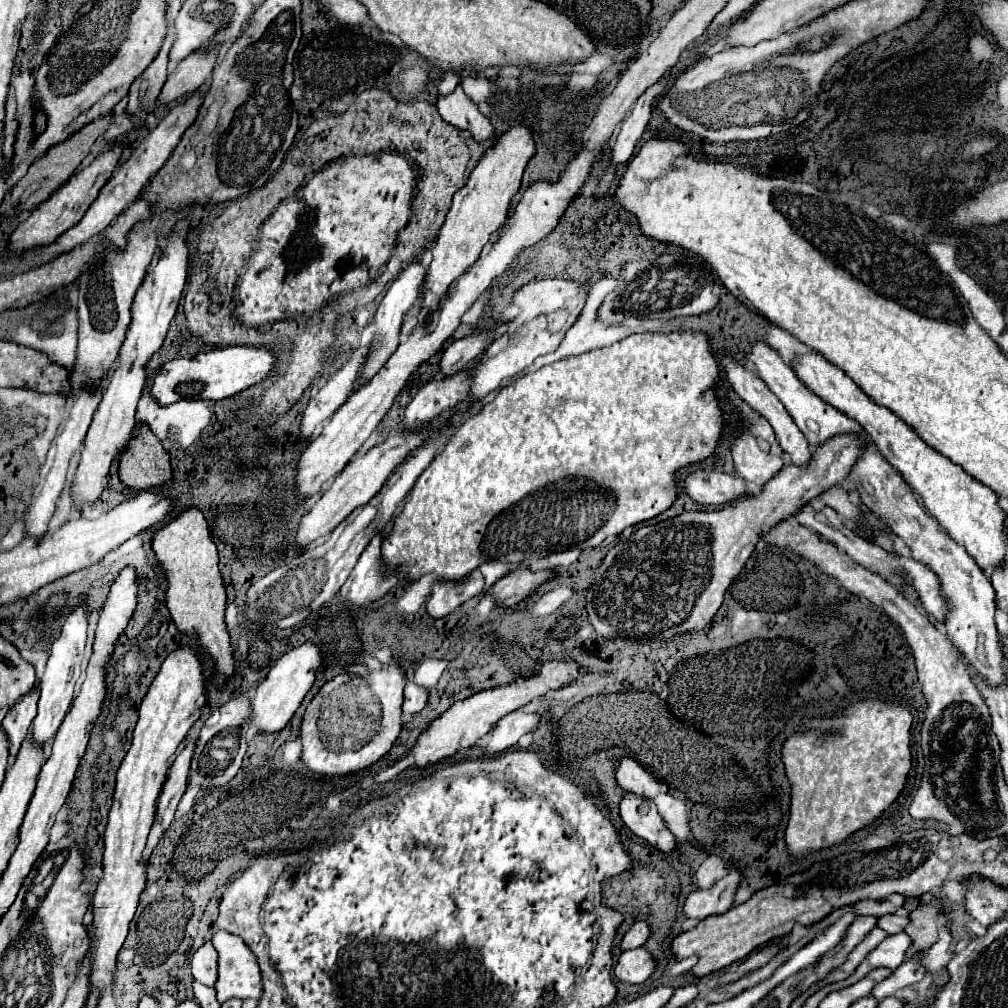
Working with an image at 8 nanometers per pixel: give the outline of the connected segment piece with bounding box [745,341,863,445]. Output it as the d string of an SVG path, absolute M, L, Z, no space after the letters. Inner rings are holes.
M755 341L751 343L749 351L745 353L747 361L751 361L755 367L757 367L757 373L759 377L767 383L767 387L775 393L775 397L785 405L787 413L791 413L793 421L797 423L797 427L803 431L803 435L807 437L809 445L819 445L823 441L827 441L829 437L833 435L839 435L839 433L863 433L861 425L857 421L853 421L851 417L847 417L845 413L841 413L839 409L835 409L833 405L825 403L821 397L817 397L811 389L807 389L799 377L795 375L795 371L781 359L781 355L769 347L767 343L763 341Z

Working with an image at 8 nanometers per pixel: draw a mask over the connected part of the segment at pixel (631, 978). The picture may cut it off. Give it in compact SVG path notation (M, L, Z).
M629 949L623 951L617 965L615 965L615 977L625 983L643 983L655 969L653 957L643 949Z

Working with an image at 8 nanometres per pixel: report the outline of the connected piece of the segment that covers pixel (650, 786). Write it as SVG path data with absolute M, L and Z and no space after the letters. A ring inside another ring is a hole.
M621 757L615 763L615 779L625 791L633 791L643 797L653 797L661 791L667 791L667 785L645 771L637 761L629 757Z

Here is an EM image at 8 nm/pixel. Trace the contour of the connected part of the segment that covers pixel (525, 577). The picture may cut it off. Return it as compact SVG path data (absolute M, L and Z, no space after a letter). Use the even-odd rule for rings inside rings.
M517 569L507 577L503 577L501 581L497 581L487 593L495 597L495 603L499 607L513 607L547 579L551 579L551 571L533 573L527 569Z

